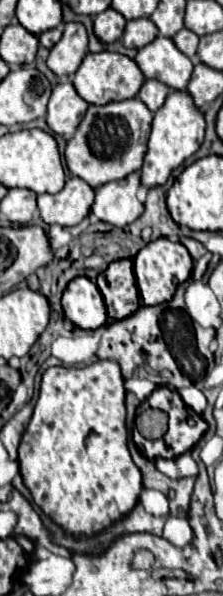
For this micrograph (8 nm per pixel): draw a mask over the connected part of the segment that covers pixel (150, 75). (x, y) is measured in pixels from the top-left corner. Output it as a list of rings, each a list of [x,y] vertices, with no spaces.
[[[157,37],[153,43],[141,47],[135,63],[147,79],[159,79],[173,89],[185,89],[193,71],[193,61],[175,47],[171,37]]]

